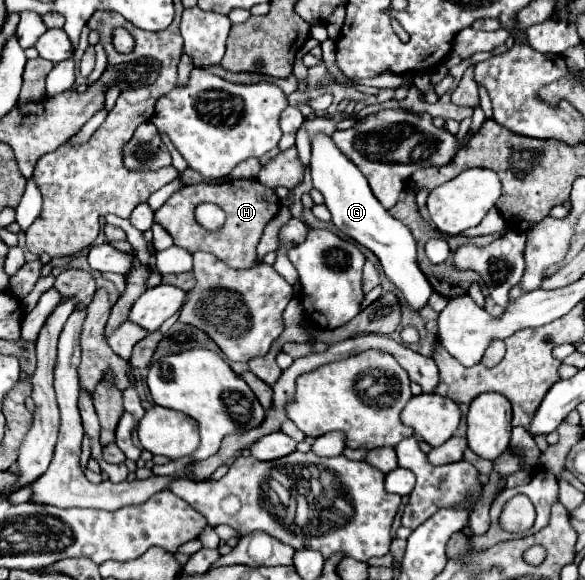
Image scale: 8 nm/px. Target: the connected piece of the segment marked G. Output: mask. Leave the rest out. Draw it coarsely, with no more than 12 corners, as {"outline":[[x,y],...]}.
{"outline":[[314,136],[310,170],[334,226],[372,250],[410,310],[432,286],[410,230],[364,174]]}

